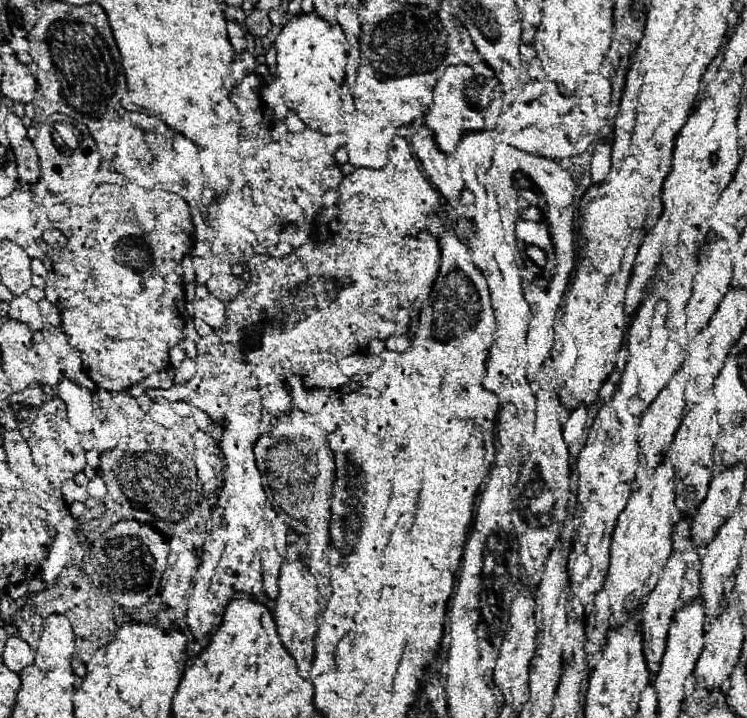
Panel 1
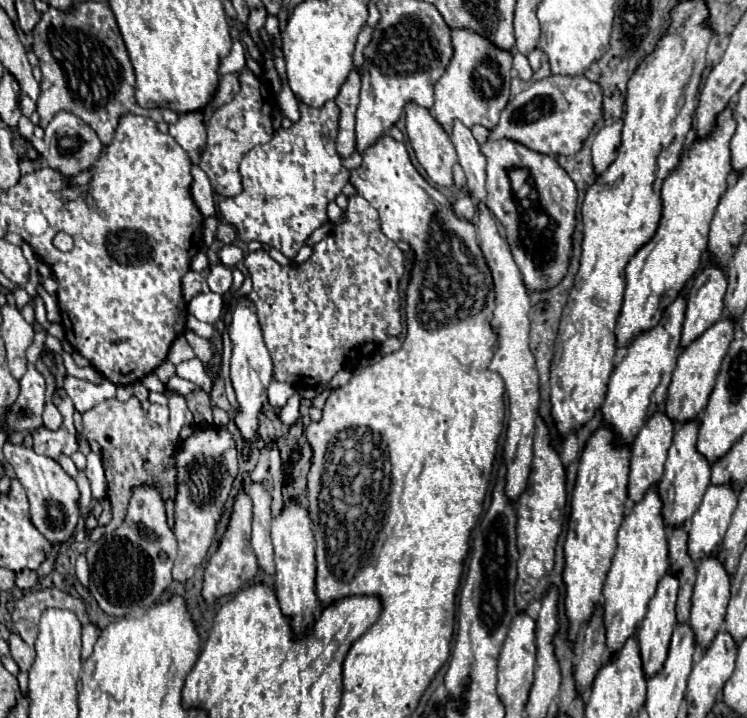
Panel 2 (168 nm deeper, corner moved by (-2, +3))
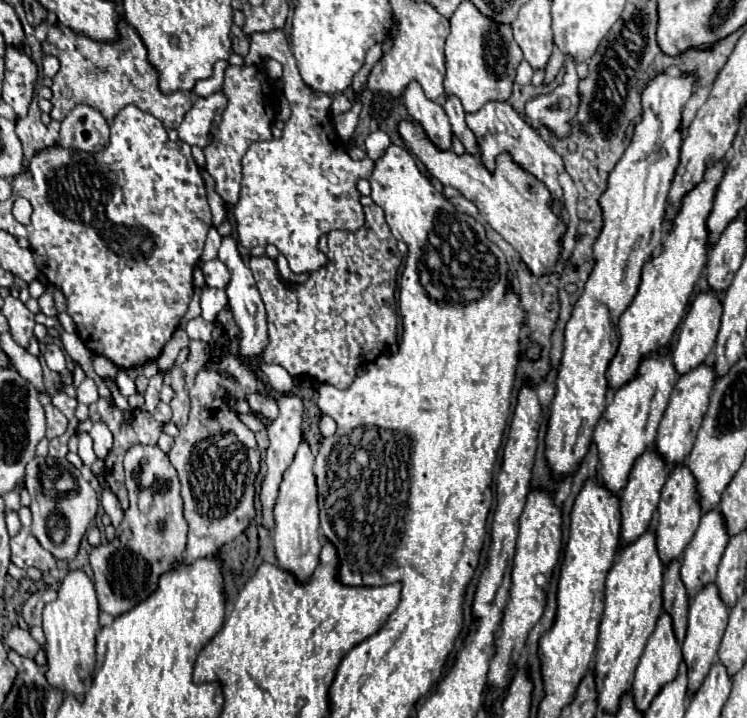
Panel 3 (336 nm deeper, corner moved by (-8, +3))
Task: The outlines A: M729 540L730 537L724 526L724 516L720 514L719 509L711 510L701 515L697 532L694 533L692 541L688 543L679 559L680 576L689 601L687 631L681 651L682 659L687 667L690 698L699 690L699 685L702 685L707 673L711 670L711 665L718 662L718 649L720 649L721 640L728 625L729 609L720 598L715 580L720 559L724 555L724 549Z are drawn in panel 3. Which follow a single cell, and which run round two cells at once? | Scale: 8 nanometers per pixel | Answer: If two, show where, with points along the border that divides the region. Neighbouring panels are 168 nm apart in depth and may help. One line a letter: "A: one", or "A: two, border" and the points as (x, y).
A: two, border (714, 583), (708, 583), (689, 603)

